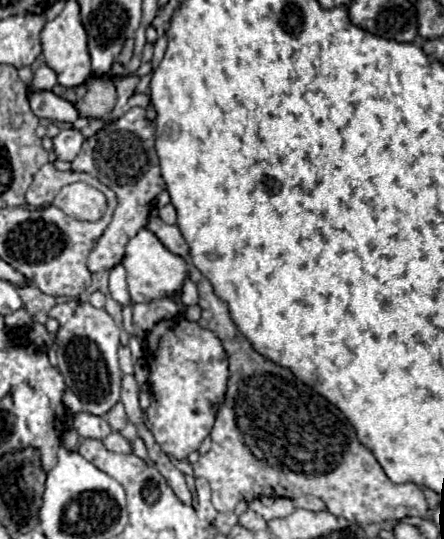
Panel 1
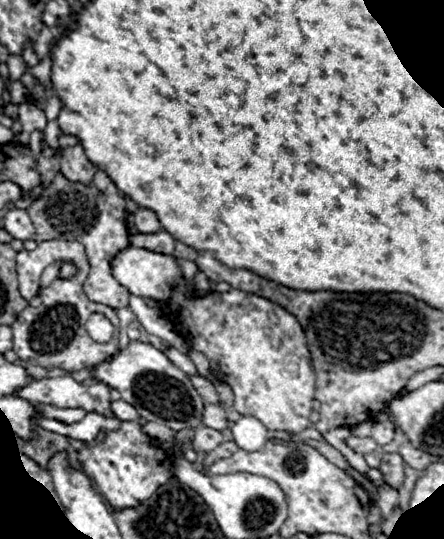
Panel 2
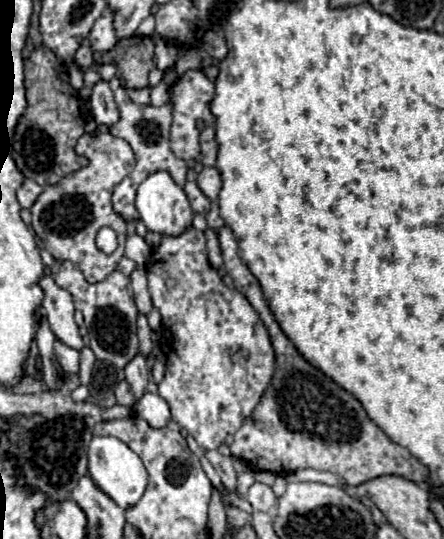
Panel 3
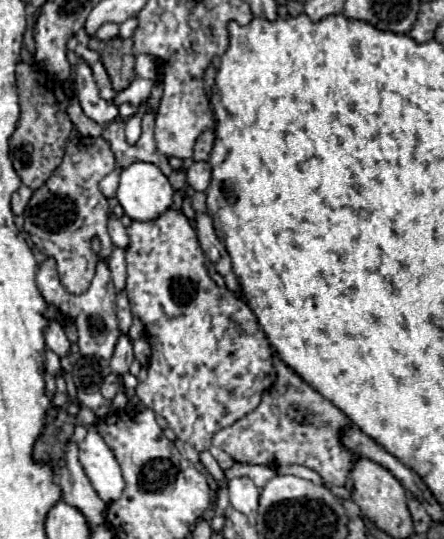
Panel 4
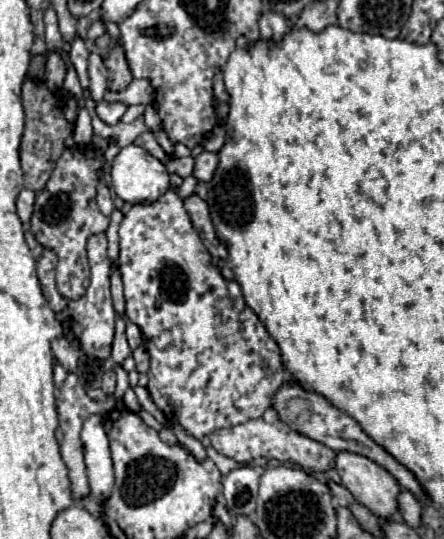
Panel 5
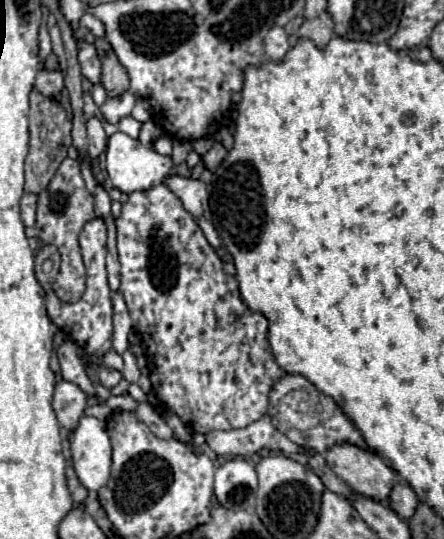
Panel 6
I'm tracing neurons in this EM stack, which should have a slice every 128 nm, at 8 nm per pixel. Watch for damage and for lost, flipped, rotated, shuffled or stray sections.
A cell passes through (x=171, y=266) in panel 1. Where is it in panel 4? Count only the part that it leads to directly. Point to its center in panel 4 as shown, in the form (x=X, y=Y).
(x=144, y=193)

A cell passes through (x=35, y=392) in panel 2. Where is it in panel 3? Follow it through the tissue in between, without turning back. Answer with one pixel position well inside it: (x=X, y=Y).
(x=59, y=304)

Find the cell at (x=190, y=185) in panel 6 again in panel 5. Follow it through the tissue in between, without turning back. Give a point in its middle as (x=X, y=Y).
(x=199, y=214)

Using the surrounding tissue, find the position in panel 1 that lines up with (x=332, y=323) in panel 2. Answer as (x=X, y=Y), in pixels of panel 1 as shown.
(x=264, y=400)

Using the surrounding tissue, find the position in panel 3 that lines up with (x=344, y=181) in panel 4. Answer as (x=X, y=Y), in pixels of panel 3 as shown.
(x=358, y=180)

